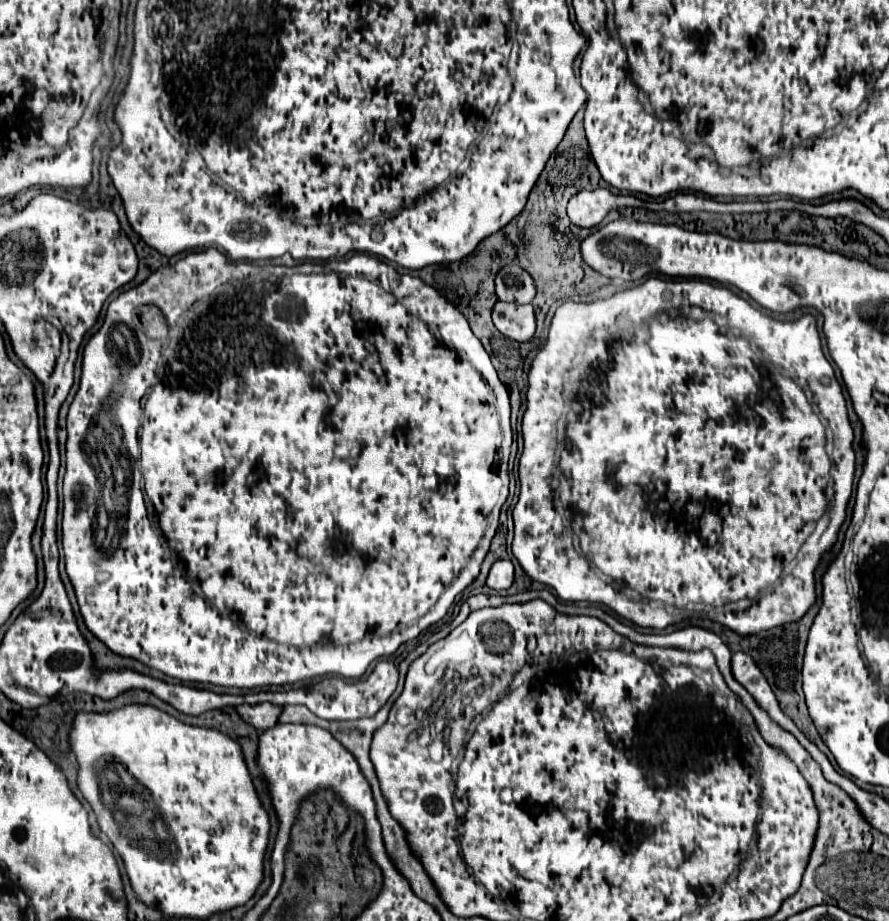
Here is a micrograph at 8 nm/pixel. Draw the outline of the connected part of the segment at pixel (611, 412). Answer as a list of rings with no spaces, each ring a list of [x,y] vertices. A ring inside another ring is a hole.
[[[652,276],[642,286],[620,292],[614,298],[608,298],[608,300],[596,300],[596,302],[590,302],[590,304],[572,302],[572,300],[564,302],[552,318],[552,326],[550,326],[546,344],[542,346],[542,350],[536,354],[536,358],[532,362],[528,382],[530,382],[528,392],[526,392],[528,408],[526,408],[526,414],[524,414],[524,420],[522,420],[524,452],[520,456],[520,496],[518,496],[518,504],[514,506],[514,512],[512,512],[512,516],[514,516],[512,552],[518,558],[524,572],[532,580],[542,582],[550,588],[556,588],[556,594],[562,600],[572,600],[572,602],[586,600],[586,602],[601,603],[609,607],[619,617],[637,626],[652,626],[652,628],[666,628],[668,624],[678,624],[678,622],[686,620],[688,616],[692,616],[696,612],[708,614],[714,608],[726,608],[728,604],[732,604],[736,600],[742,600],[742,598],[750,598],[752,604],[746,610],[724,612],[720,619],[720,624],[730,626],[732,630],[740,632],[742,636],[758,634],[758,632],[774,628],[774,626],[784,626],[788,622],[800,620],[806,614],[806,606],[810,608],[810,604],[814,604],[814,570],[820,562],[820,556],[836,542],[836,534],[838,534],[844,522],[844,516],[846,516],[846,504],[848,504],[850,494],[852,494],[854,460],[856,460],[854,450],[852,450],[854,432],[852,432],[852,426],[848,422],[846,400],[842,396],[842,386],[838,384],[830,362],[822,354],[820,336],[818,336],[818,330],[816,330],[816,320],[810,314],[800,316],[794,322],[780,322],[780,320],[774,320],[770,316],[758,316],[756,310],[746,300],[740,300],[728,288],[714,285],[708,280],[698,278],[663,280]],[[684,306],[688,306],[688,310],[690,308],[700,308],[708,314],[708,318],[704,318],[700,322],[694,322],[688,316],[680,316],[680,314],[672,316],[670,312],[660,312],[660,310],[684,310]],[[564,374],[570,376],[570,378],[572,376],[578,378],[576,400],[580,402],[580,414],[578,416],[568,416],[568,440],[566,440],[564,450],[560,452],[560,500],[568,510],[572,510],[572,516],[574,516],[572,528],[580,536],[580,546],[582,546],[584,556],[580,556],[580,548],[574,544],[574,532],[564,524],[562,516],[556,512],[556,506],[552,506],[554,504],[552,476],[556,472],[556,462],[558,462],[558,456],[556,456],[558,432],[556,432],[556,428],[558,428],[558,420],[560,420],[562,410],[564,410],[564,398],[562,398]],[[790,378],[796,378],[796,382],[806,384],[808,390],[812,390],[812,396],[816,398],[816,406],[827,420],[826,440],[828,440],[828,452],[830,452],[828,456],[833,460],[831,481],[829,483],[830,460],[824,452],[824,424],[820,422],[820,418],[814,412],[812,404],[804,396],[802,388]],[[742,398],[752,398],[752,404],[746,404],[746,406],[740,404]],[[824,488],[825,491],[830,491],[830,488],[834,490],[832,510],[828,510],[828,516],[831,520],[830,525],[826,528],[826,532],[820,536],[818,544],[808,548],[808,552],[802,558],[798,558],[798,564],[792,568],[792,572],[788,576],[784,576],[780,580],[780,584],[774,586],[774,582],[782,574],[782,566],[796,558],[802,542],[806,540],[806,534],[802,530],[806,526],[812,526],[812,522],[818,522],[820,516],[826,512],[828,500],[824,496]],[[748,506],[750,508],[764,508],[764,516],[762,514],[750,514],[752,510]],[[620,582],[630,586],[636,592],[638,598],[632,600],[630,596],[623,594],[622,588],[616,590],[614,584],[620,584]],[[768,586],[774,586],[774,588],[770,592],[762,592]]]

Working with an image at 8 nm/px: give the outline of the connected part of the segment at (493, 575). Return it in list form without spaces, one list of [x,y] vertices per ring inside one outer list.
[[[498,560],[494,562],[494,566],[490,568],[490,574],[488,574],[488,586],[492,590],[506,590],[510,588],[510,584],[514,582],[514,564],[510,560]]]

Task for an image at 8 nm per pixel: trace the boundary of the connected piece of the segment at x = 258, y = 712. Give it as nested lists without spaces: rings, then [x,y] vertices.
[[[264,702],[264,704],[254,704],[254,706],[250,706],[250,704],[240,704],[236,710],[238,710],[238,714],[240,714],[248,724],[252,724],[254,728],[258,728],[258,730],[268,730],[268,728],[272,728],[272,726],[278,724],[280,710],[284,710],[284,708]]]

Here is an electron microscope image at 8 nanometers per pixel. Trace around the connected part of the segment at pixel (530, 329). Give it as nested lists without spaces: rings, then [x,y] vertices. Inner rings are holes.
[[[498,302],[494,306],[492,320],[506,338],[512,338],[516,342],[528,342],[536,332],[536,316],[530,304],[522,306],[522,304]]]

